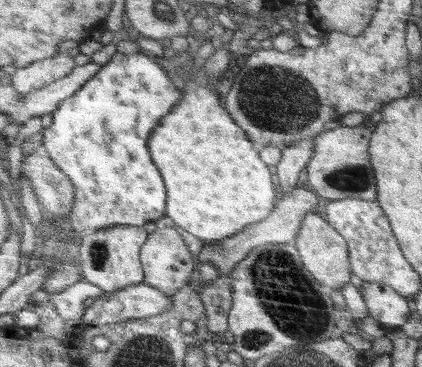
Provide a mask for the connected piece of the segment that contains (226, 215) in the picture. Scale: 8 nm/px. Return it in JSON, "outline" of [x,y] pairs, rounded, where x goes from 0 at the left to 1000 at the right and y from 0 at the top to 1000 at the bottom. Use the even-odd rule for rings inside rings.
{"outline":[[[457,177],[424,180],[438,221],[434,262],[403,311],[391,313],[386,338],[367,349],[367,371],[358,371],[358,425],[367,425],[384,480],[396,480],[396,589],[486,665],[509,665],[562,638],[581,616],[628,597],[654,564],[656,534],[642,496],[645,469],[609,425],[604,387],[585,373],[583,354],[555,330],[555,319],[543,316],[545,305],[519,278],[519,262],[495,245],[495,234],[476,234],[462,221],[467,188]]]}

